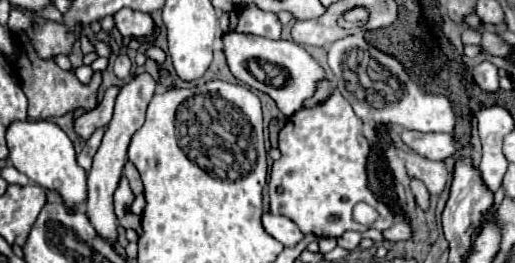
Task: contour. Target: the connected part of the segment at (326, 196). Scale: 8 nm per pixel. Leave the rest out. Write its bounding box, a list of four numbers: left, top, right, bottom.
[269,89,395,237]

